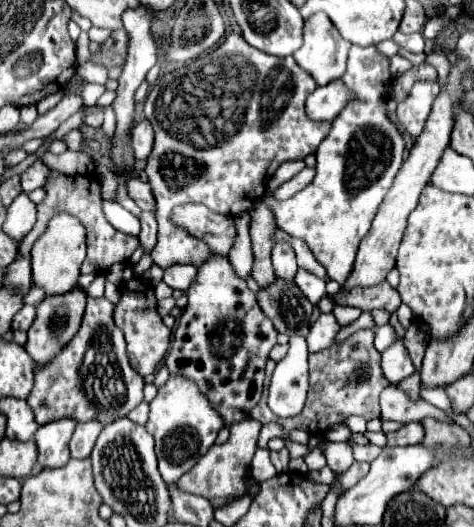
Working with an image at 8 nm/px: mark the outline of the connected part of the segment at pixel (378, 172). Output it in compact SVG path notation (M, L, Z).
M356 46L350 48L348 68L346 68L342 80L356 94L356 100L350 102L340 112L340 116L332 122L330 134L318 146L314 180L286 202L280 202L272 196L264 198L264 204L272 210L272 214L276 218L276 226L282 228L284 232L288 232L290 236L302 238L310 246L316 260L326 268L328 278L336 280L338 284L346 282L346 278L352 270L352 264L354 264L358 244L370 230L370 224L378 212L378 206L382 204L384 196L388 194L388 190L392 186L392 180L396 178L396 174L402 166L402 152L404 152L406 144L404 144L404 138L400 136L398 128L386 118L386 108L384 108L388 90L392 84L388 64L390 64L388 58L378 54L376 48L356 48Z

